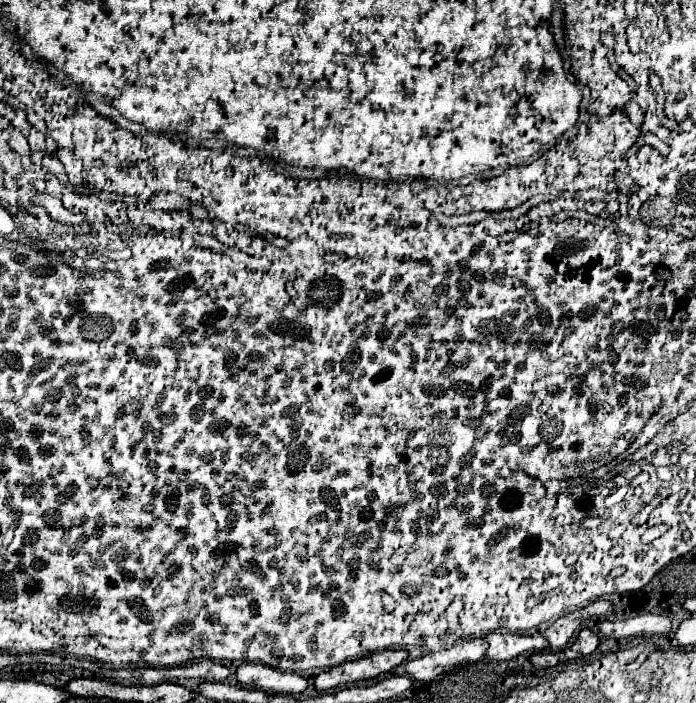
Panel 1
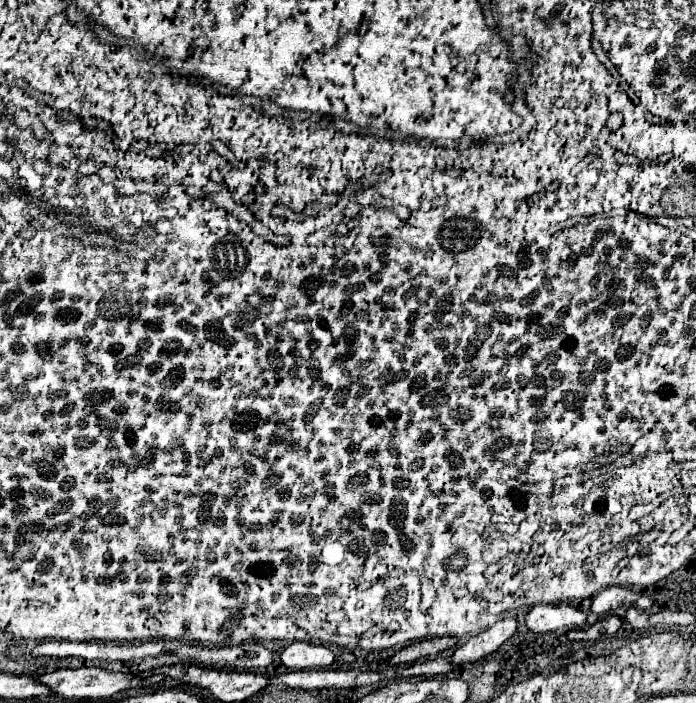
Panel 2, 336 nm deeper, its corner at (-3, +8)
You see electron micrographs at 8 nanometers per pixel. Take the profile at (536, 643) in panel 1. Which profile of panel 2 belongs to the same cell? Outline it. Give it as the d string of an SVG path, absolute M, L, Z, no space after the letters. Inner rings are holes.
M539 604L531 608L531 612L525 618L525 624L531 632L553 632L557 628L573 626L573 628L583 628L587 622L587 616L571 606L571 604Z

